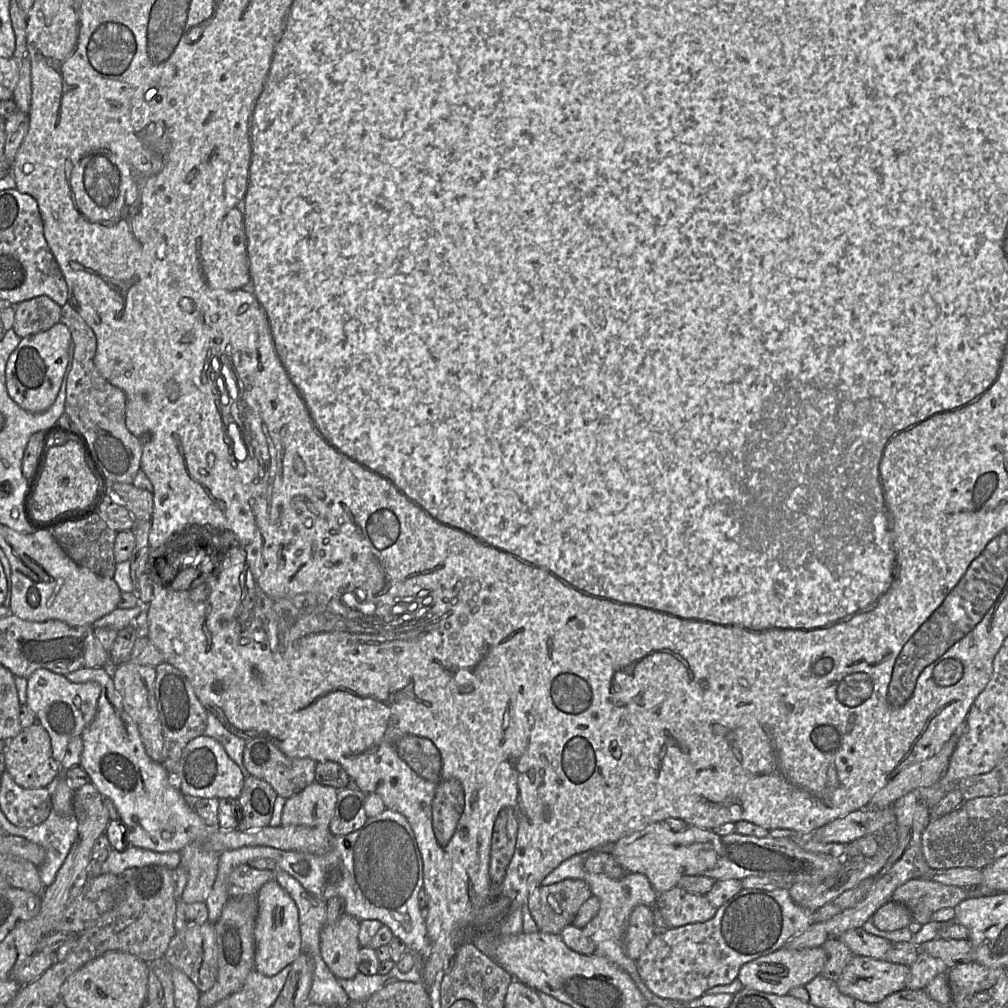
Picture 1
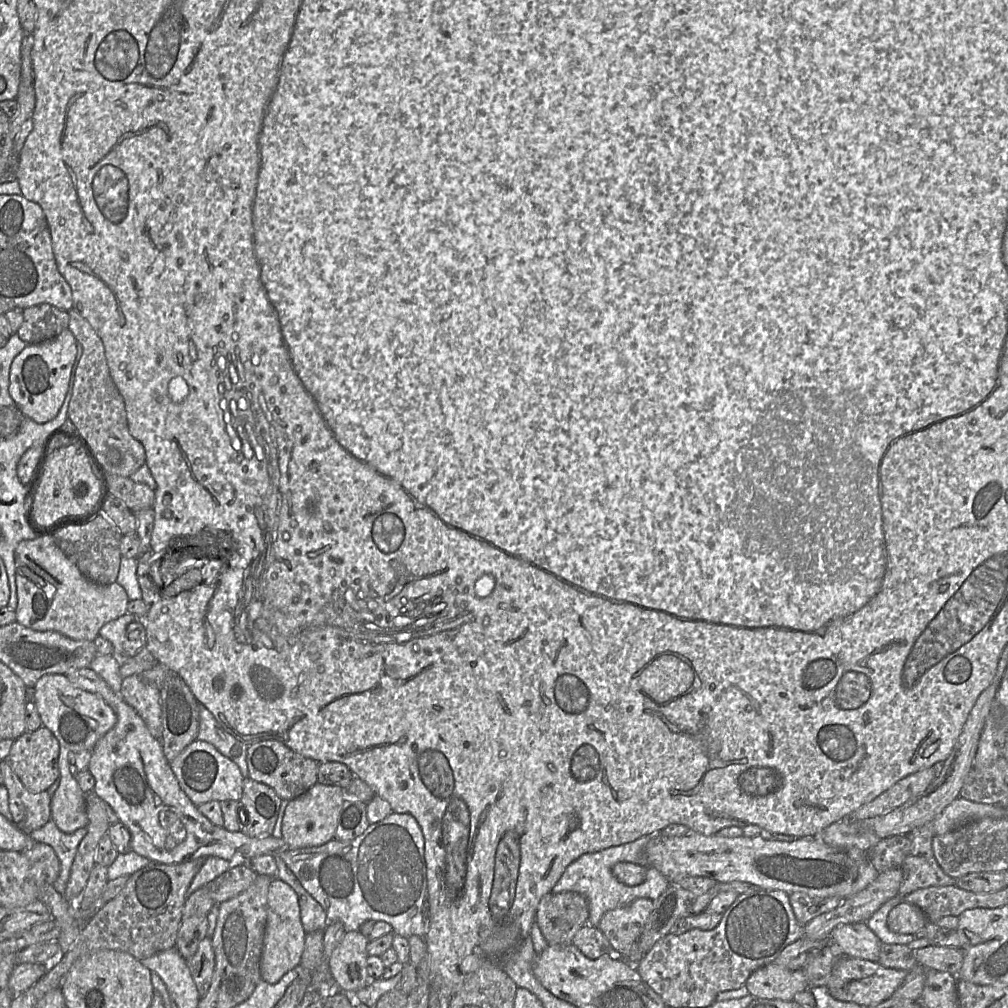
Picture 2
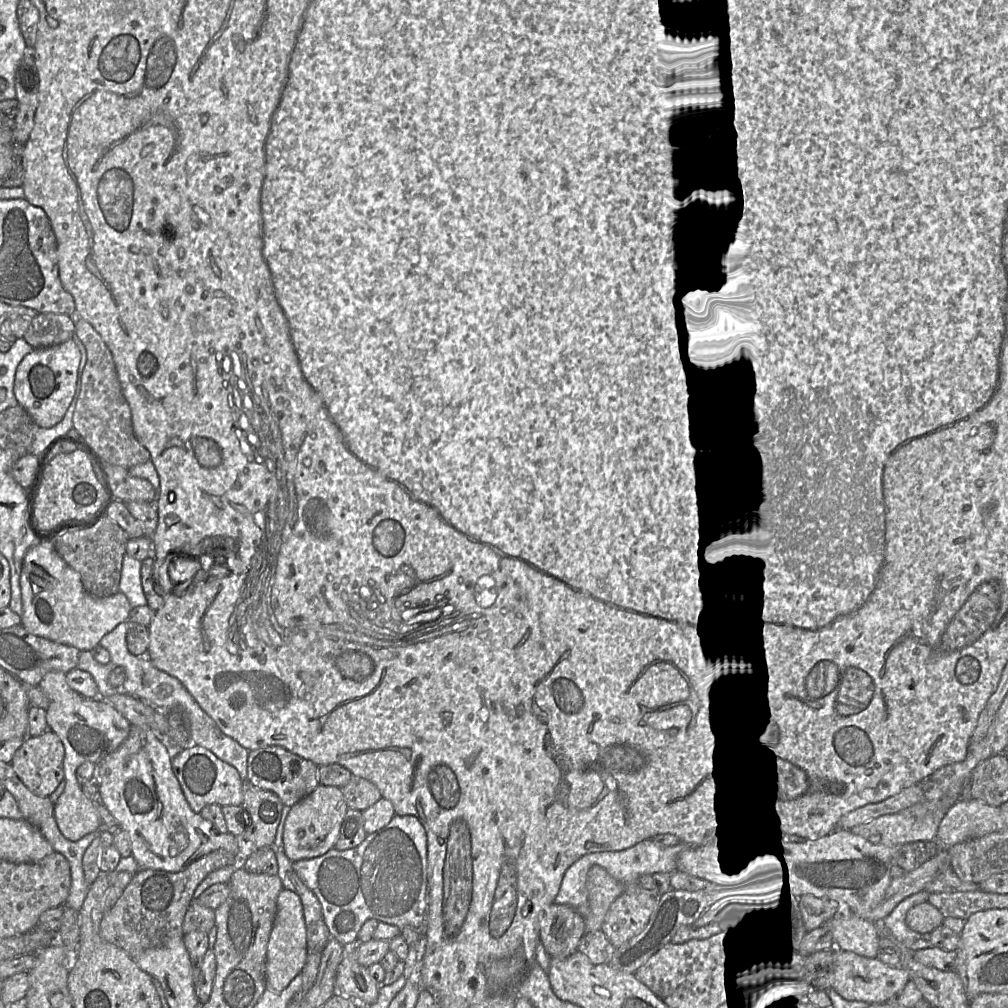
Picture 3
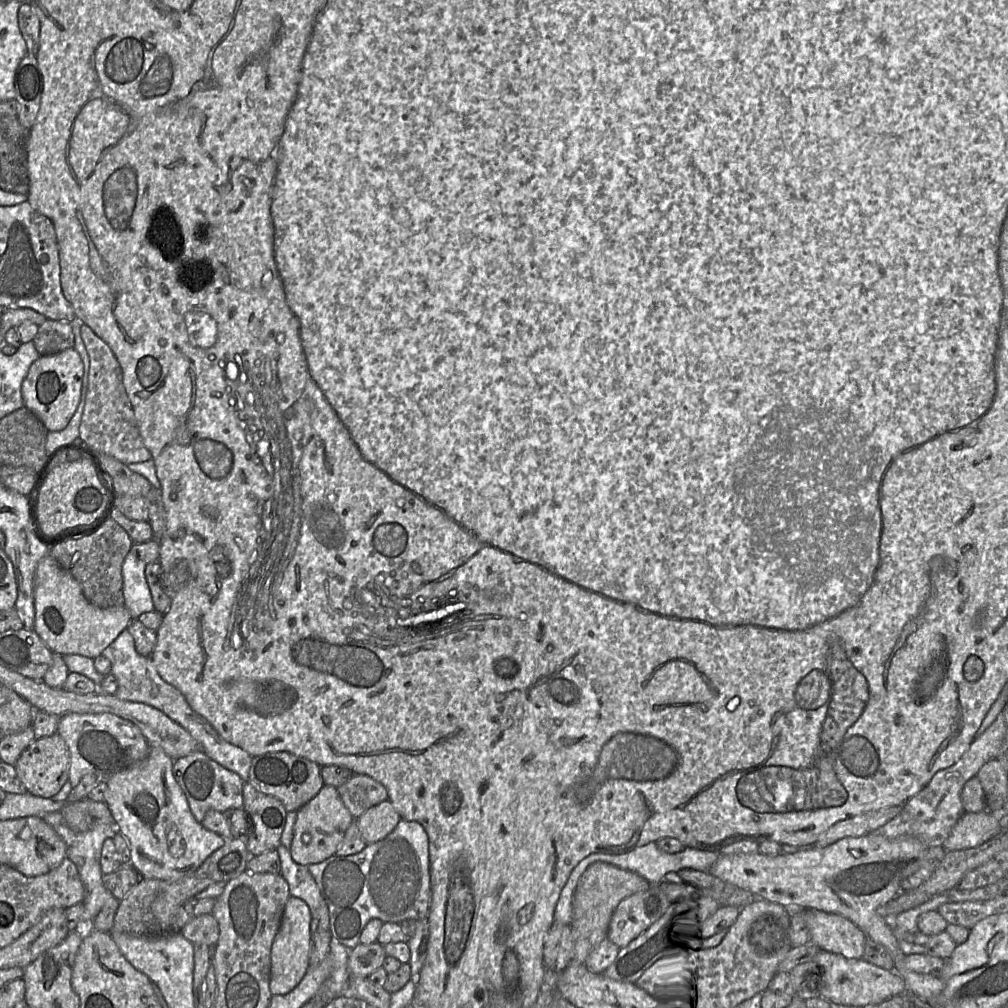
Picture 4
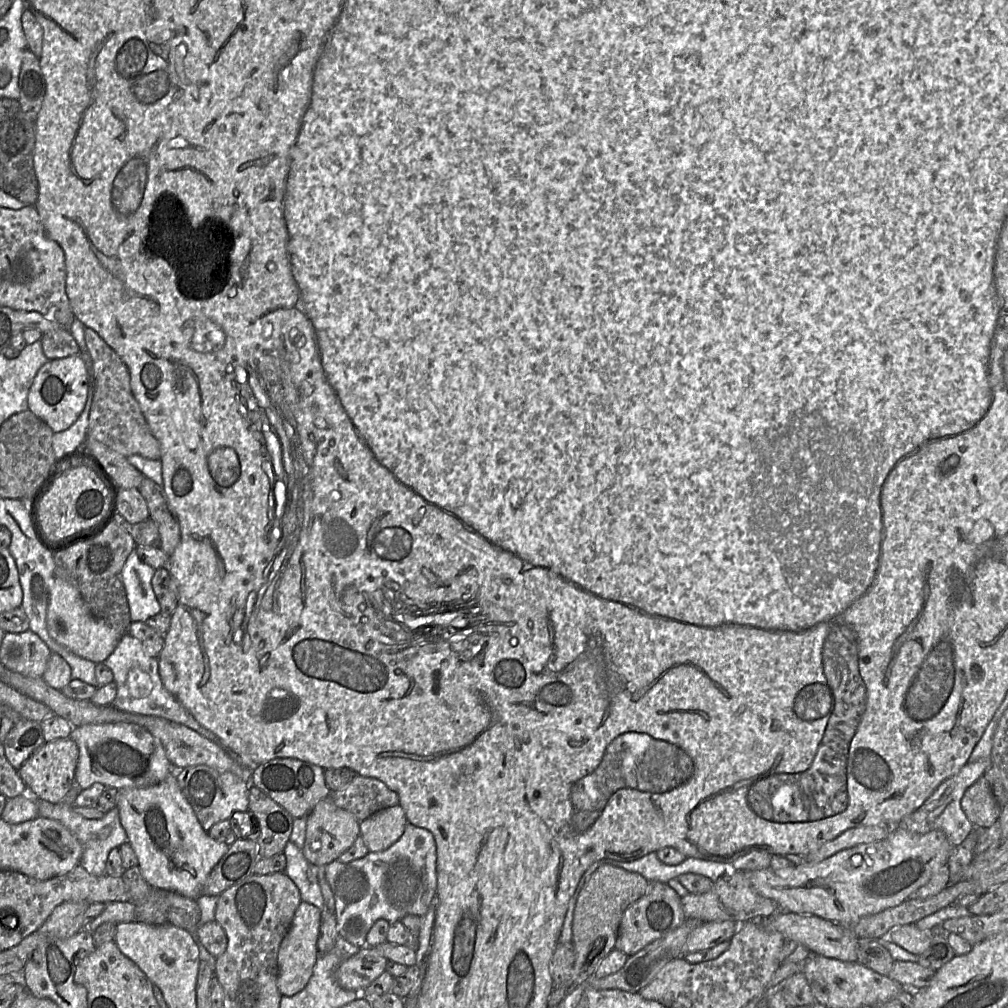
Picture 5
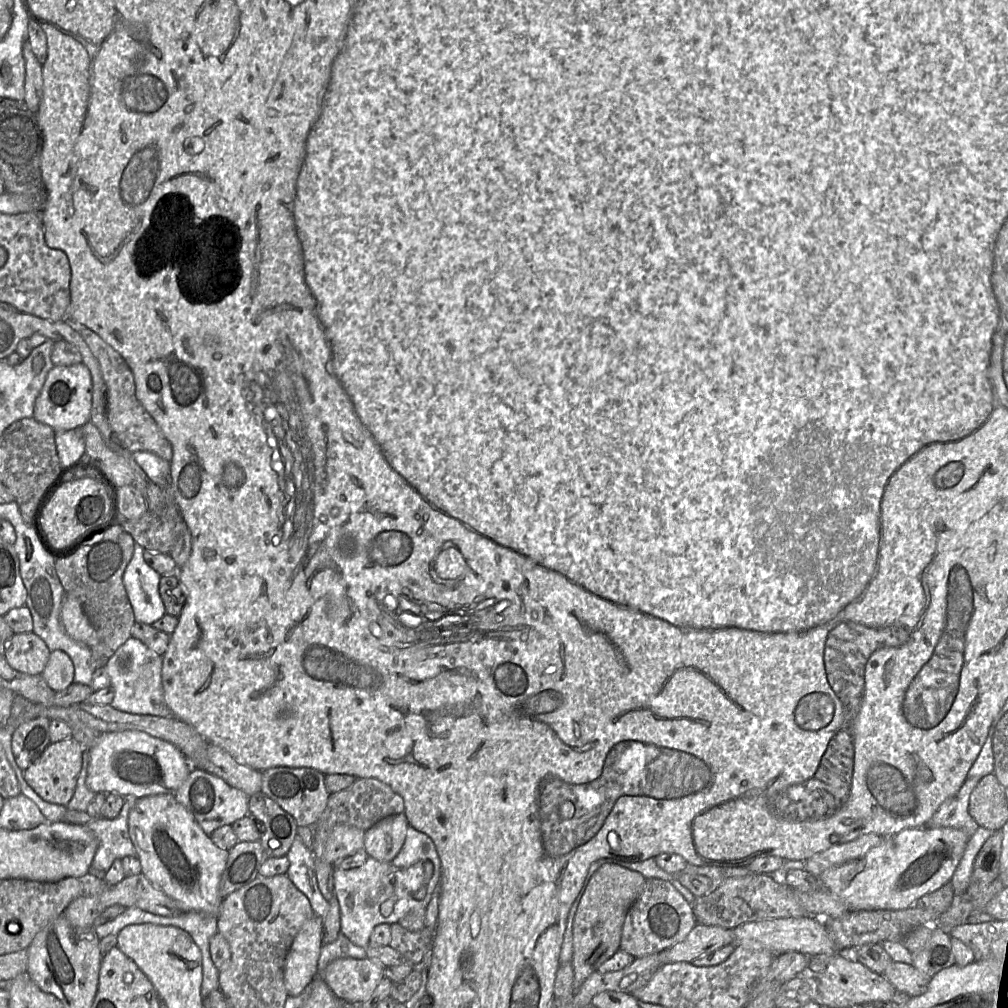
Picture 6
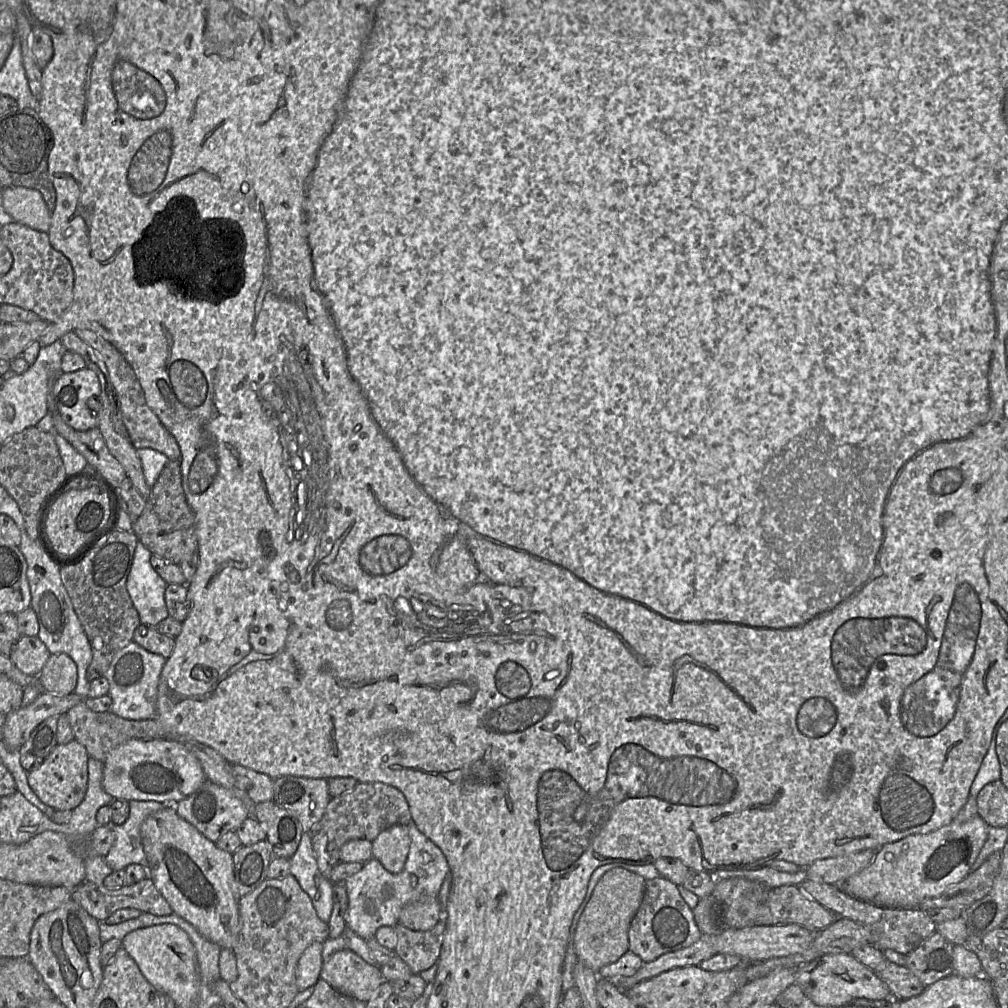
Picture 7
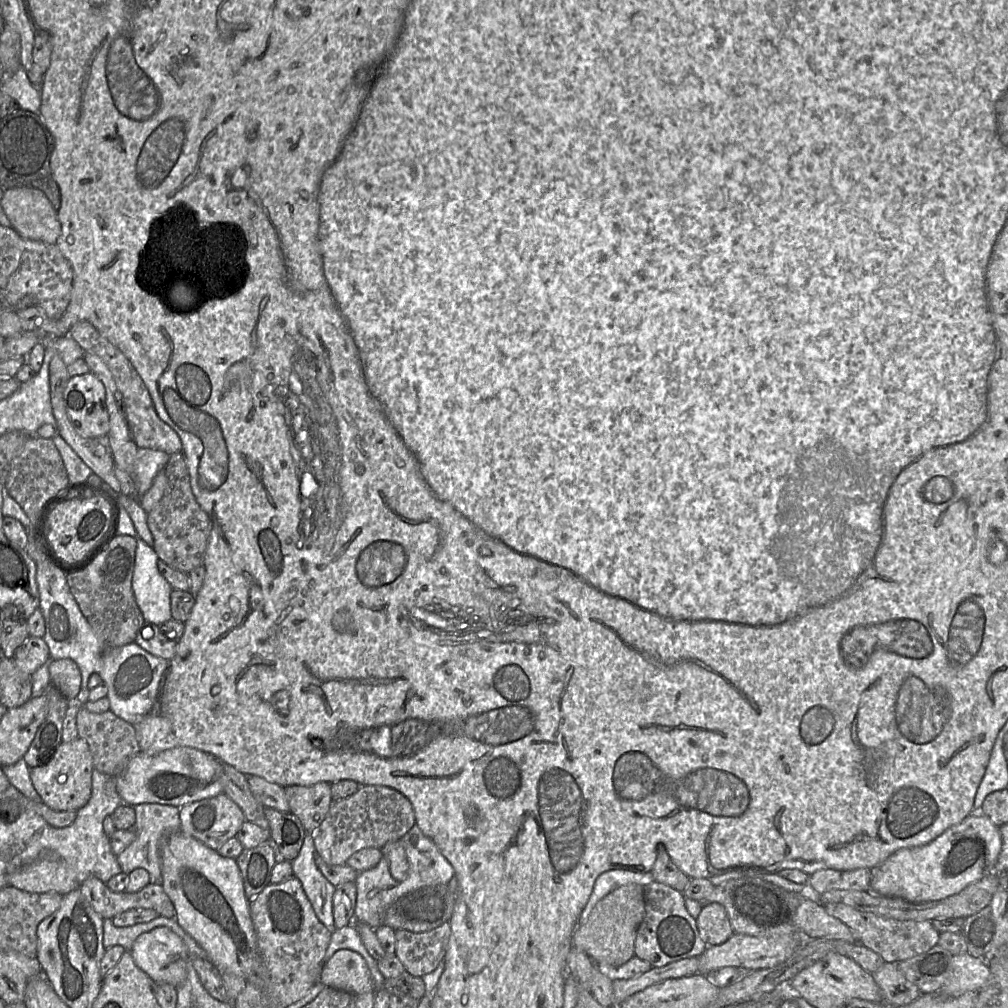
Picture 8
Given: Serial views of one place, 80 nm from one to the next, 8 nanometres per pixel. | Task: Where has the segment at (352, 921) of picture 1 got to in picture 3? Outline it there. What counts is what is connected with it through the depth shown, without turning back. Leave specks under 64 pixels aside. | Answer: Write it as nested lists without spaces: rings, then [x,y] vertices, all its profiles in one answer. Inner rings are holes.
[[[361,942],[343,945],[342,960],[336,974],[337,990],[361,1005],[371,1005],[376,1002],[379,986],[371,978],[368,968],[357,960],[357,949]]]

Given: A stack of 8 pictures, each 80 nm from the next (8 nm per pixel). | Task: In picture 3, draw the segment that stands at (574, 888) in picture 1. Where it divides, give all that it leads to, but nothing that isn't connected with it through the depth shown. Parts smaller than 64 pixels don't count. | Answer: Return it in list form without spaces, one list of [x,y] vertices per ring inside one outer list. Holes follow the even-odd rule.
[[[554,902],[539,914],[538,924],[540,941],[551,959],[564,959],[580,950],[585,922],[572,907]]]

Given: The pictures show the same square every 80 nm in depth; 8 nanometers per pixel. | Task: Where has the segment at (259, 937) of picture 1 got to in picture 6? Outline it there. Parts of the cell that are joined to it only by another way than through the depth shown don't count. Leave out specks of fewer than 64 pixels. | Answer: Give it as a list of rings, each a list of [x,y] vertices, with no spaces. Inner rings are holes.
[[[314,915],[295,936],[284,966],[284,983],[289,996],[300,994],[317,976],[322,931],[322,917]]]

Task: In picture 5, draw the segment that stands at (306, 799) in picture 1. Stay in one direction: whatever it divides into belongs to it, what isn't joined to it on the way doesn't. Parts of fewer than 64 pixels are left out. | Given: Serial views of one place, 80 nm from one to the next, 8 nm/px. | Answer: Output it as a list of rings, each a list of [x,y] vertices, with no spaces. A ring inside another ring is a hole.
[[[329,796],[317,803],[307,815],[305,843],[301,850],[311,864],[323,868],[349,849],[359,835],[359,822],[356,818],[350,812],[336,806]]]

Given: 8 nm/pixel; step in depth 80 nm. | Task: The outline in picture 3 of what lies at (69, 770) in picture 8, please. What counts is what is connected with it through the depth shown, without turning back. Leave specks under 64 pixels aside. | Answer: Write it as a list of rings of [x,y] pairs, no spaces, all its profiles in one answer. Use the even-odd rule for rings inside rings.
[[[47,730],[39,736],[27,735],[10,764],[33,794],[49,797],[64,780],[64,755],[59,736]]]

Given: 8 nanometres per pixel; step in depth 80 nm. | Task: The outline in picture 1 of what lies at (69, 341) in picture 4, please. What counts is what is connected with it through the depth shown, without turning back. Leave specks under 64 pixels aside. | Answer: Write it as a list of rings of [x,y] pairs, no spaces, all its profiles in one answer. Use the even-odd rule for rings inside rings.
[[[45,295],[13,306],[15,320],[12,329],[21,338],[46,331],[61,321],[61,306]]]

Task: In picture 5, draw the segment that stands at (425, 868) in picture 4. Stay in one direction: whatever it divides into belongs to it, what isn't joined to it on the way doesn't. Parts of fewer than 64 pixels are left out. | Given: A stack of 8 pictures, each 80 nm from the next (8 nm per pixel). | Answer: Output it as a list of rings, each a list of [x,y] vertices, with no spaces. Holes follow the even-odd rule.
[[[407,822],[402,836],[388,849],[368,852],[363,858],[348,863],[336,859],[323,867],[335,901],[338,935],[362,948],[368,931],[378,919],[393,923],[408,914],[422,917],[434,905],[436,860],[436,844],[431,832]]]

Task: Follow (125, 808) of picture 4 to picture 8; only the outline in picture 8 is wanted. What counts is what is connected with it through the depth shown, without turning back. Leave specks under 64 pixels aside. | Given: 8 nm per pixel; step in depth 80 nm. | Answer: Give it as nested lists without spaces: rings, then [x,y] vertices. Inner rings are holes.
[[[182,830],[177,831],[176,833],[170,835],[162,849],[161,852],[161,880],[160,884],[162,885],[166,894],[170,897],[171,901],[174,904],[177,920],[179,925],[183,930],[188,933],[205,951],[207,959],[215,966],[219,971],[221,976],[223,974],[232,974],[239,977],[242,977],[246,982],[251,983],[262,990],[264,993],[270,992],[270,974],[268,967],[265,963],[264,957],[260,951],[257,942],[257,934],[255,927],[251,918],[250,913],[250,899],[245,894],[243,878],[237,865],[237,861],[233,858],[224,857],[219,854],[218,851],[206,846],[196,838],[184,833]]]

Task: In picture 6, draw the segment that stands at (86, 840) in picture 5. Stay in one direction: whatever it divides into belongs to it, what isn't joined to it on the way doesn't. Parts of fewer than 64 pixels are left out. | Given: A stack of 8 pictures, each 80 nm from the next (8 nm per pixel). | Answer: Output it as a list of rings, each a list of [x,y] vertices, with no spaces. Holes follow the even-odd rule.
[[[124,796],[124,798],[124,806],[116,818],[109,819],[102,816],[85,824],[99,839],[99,846],[93,858],[90,872],[102,878],[116,859],[137,856],[129,835],[128,815],[138,797]]]

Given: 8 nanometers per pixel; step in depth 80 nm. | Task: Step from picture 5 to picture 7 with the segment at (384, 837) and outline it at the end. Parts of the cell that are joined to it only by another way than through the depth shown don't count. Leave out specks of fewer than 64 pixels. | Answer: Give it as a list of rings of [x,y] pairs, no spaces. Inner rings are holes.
[[[392,825],[371,842],[372,856],[391,873],[399,873],[405,867],[410,846],[408,829],[408,825]]]

